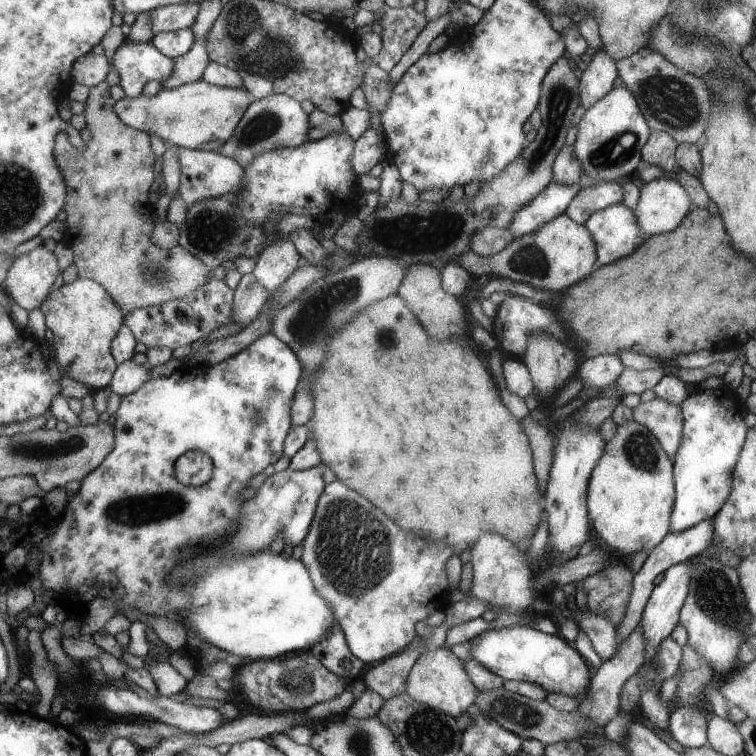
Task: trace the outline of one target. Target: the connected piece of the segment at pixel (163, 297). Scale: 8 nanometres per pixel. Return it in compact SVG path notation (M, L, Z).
M106 81L101 82L100 84L96 84L96 86L90 87L90 96L88 96L88 100L86 100L86 108L85 108L85 117L86 122L88 123L88 129L90 129L90 134L92 134L92 140L88 140L85 143L86 150L82 152L82 154L78 154L78 150L68 140L68 136L66 136L65 132L62 134L58 134L58 138L56 139L56 156L57 156L57 164L58 167L61 168L62 172L66 176L66 183L69 184L69 201L66 202L66 228L70 230L70 234L82 234L80 238L74 238L72 240L72 244L70 247L73 249L74 256L74 264L77 268L77 276L83 279L94 280L94 282L99 282L112 296L114 302L121 307L123 314L132 313L133 310L137 308L144 308L149 306L156 306L164 304L165 302L171 300L178 300L178 298L184 298L186 294L192 294L194 290L198 290L200 286L206 286L206 282L210 282L212 280L212 270L204 264L204 262L200 262L194 254L190 254L188 250L184 250L182 246L179 244L174 248L166 249L161 248L160 246L156 246L152 239L153 230L156 228L156 224L154 223L153 216L153 205L150 203L148 199L148 194L150 192L150 186L152 182L154 182L154 160L155 154L151 149L150 135L147 132L142 132L140 130L136 130L134 128L130 128L126 126L119 118L118 115L114 112L113 104L115 103L110 95L110 86Z

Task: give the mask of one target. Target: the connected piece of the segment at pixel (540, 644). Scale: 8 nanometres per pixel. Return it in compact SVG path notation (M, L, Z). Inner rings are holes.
M509 625L490 628L470 639L472 659L480 662L492 674L501 676L505 681L522 681L543 686L544 690L554 694L566 694L582 698L590 683L590 672L576 650L562 642L558 636L550 636L528 625Z

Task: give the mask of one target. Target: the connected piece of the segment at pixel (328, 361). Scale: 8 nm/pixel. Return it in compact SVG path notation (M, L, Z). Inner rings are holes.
M401 295L388 296L380 302L370 304L360 314L356 314L348 324L344 324L340 330L328 338L328 352L324 356L324 362L320 368L312 374L310 380L310 392L314 400L314 416L309 422L311 436L316 440L318 452L321 453L321 462L331 468L340 482L350 482L354 490L362 490L374 506L382 506L386 514L394 514L406 530L420 530L426 534L434 534L438 538L438 544L450 546L458 556L465 550L472 550L472 546L484 536L484 534L500 534L514 543L522 542L524 538L532 538L536 533L536 524L542 518L542 508L538 504L540 490L536 484L532 453L528 446L528 439L520 422L510 414L510 410L500 400L500 392L486 368L482 368L480 358L472 352L472 346L460 338L452 338L452 344L444 350L444 346L434 346L434 338L421 325L417 315L406 304L406 299Z

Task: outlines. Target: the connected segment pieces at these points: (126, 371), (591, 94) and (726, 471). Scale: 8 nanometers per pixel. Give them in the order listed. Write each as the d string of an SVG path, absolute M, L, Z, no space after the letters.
M132 358L117 365L112 384L109 387L112 392L123 397L140 390L140 386L144 386L151 378L151 370L146 369Z
M598 51L588 66L583 66L581 99L585 109L594 106L613 88L618 78L615 60L610 55Z
M726 383L719 388L698 387L680 404L684 424L682 442L672 459L676 500L669 532L684 532L702 521L711 520L729 500L728 492L733 492L733 473L749 432L742 420L744 404L732 400L729 388Z

